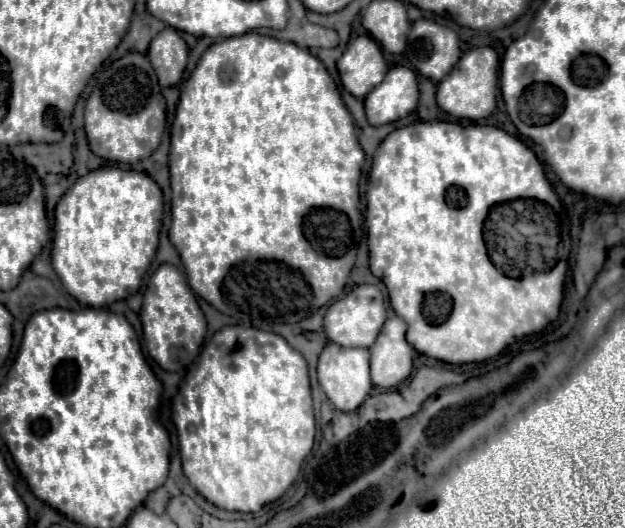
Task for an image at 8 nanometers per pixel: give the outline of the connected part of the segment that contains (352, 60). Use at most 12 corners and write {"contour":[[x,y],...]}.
{"contour":[[358,36],[338,60],[342,86],[364,98],[388,66],[370,36]]}

